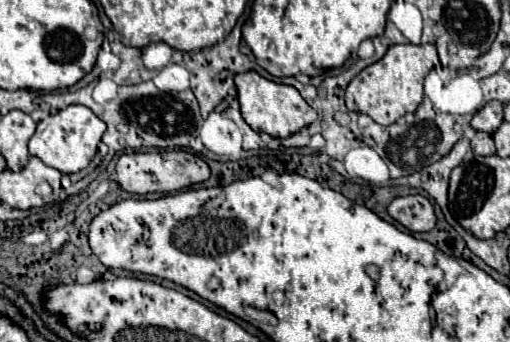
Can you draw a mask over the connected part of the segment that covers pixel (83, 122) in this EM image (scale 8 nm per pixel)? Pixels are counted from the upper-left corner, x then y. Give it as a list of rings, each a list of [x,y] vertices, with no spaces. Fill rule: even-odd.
[[[71,105],[39,121],[35,135],[29,141],[29,153],[39,157],[45,165],[59,169],[61,173],[75,173],[91,163],[105,129],[105,123],[89,107]]]

